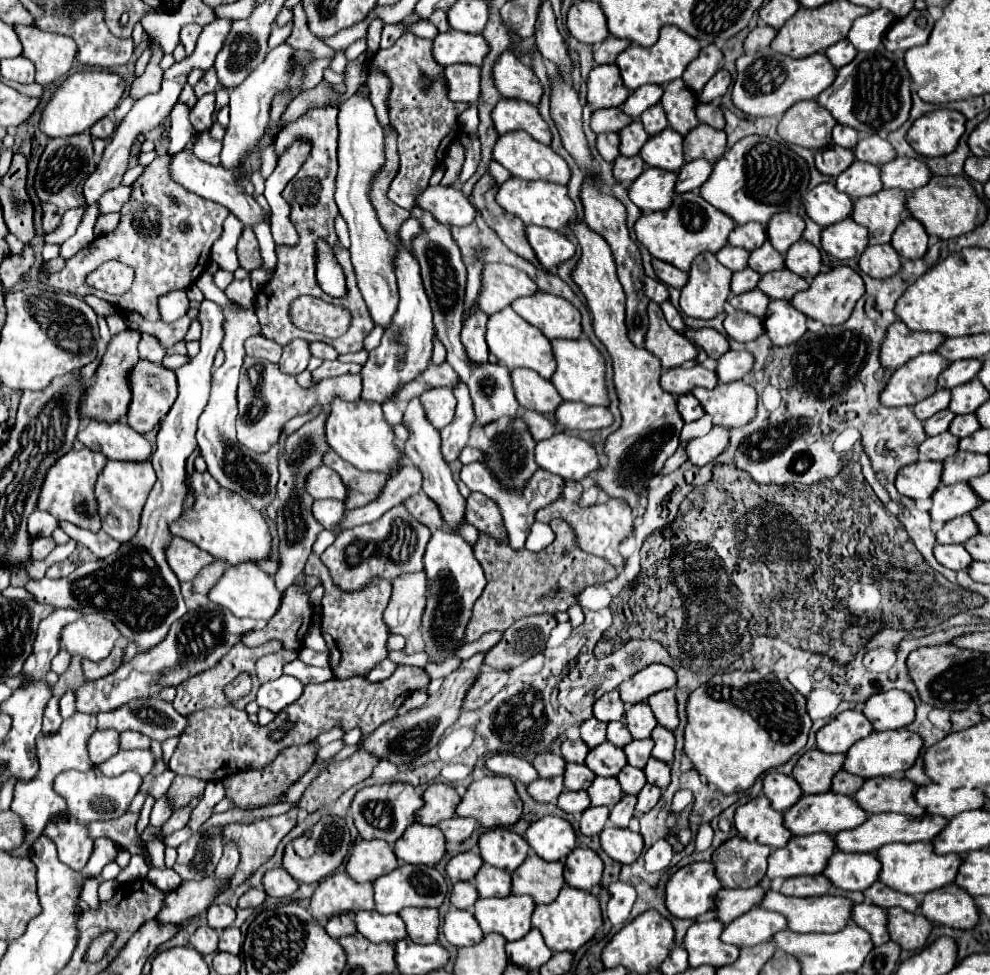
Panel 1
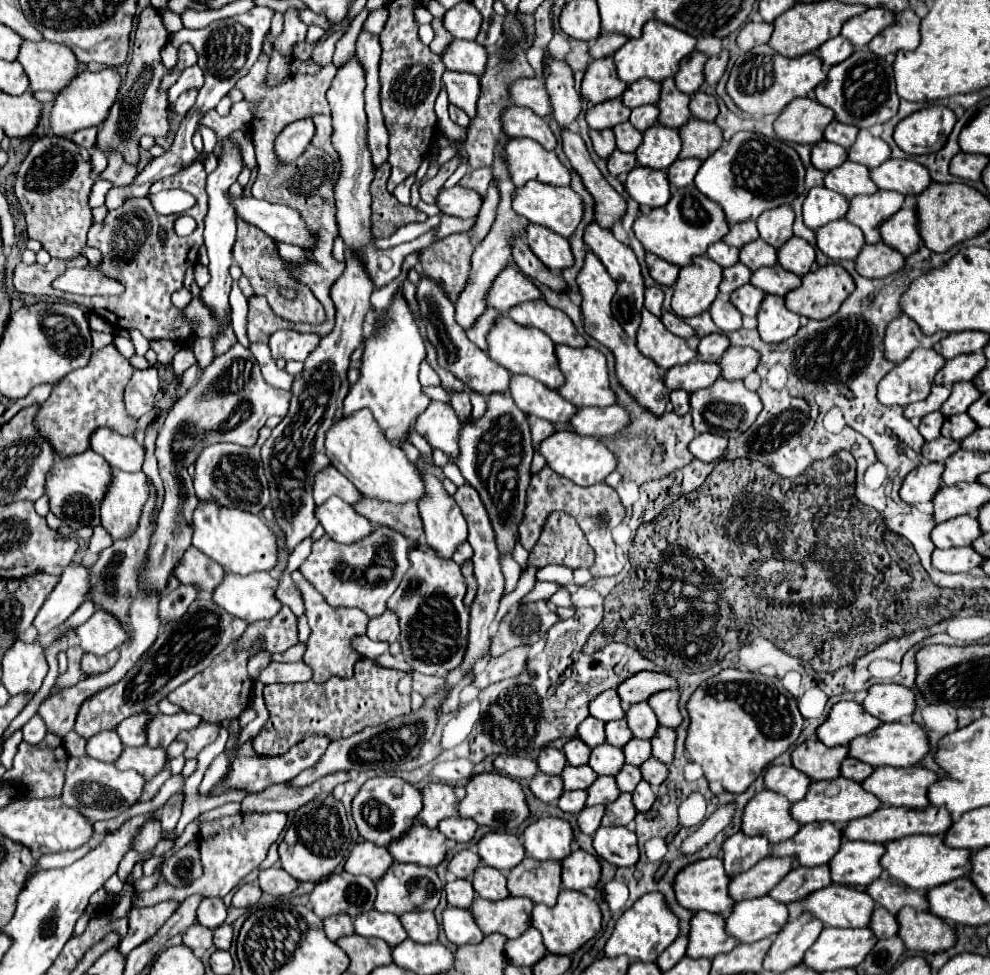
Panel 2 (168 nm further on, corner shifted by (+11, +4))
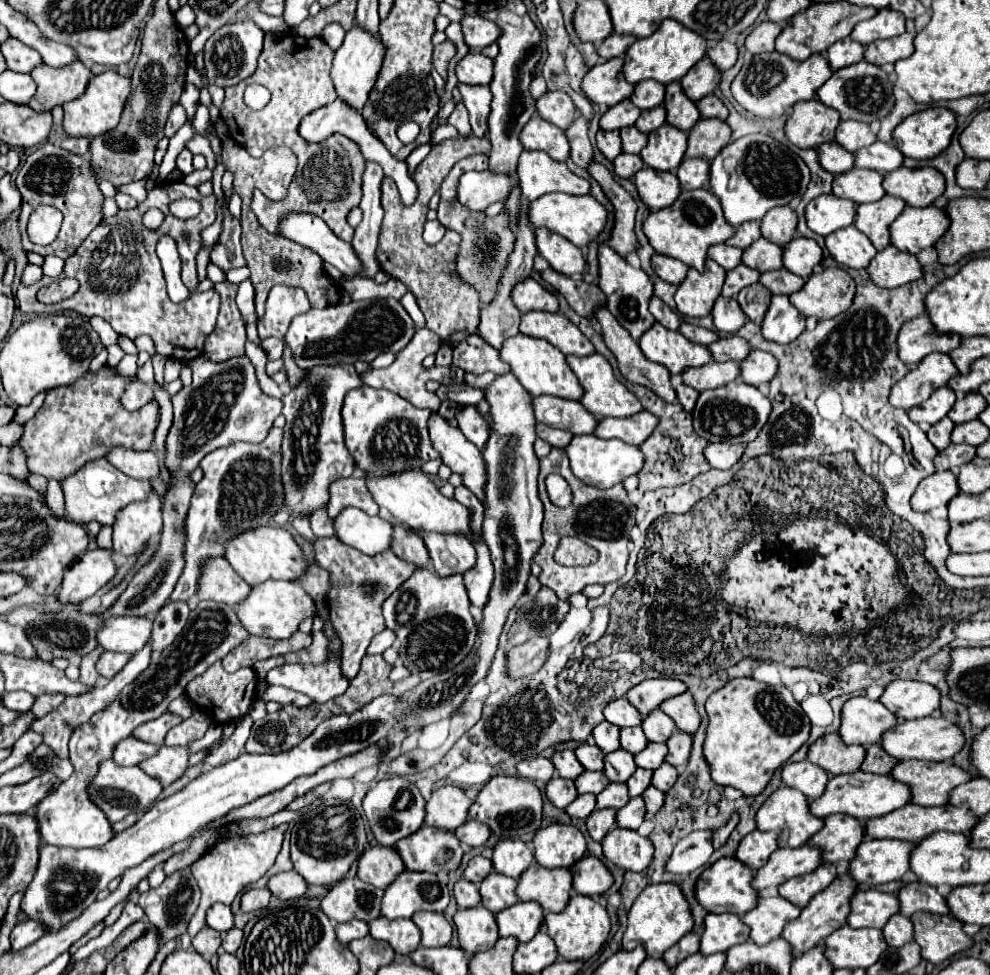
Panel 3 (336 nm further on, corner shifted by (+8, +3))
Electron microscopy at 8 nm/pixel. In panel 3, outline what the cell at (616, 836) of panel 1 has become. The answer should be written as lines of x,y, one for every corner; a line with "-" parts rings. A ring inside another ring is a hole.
611,829
601,841
603,855
625,871
643,871
653,859
653,845
631,829

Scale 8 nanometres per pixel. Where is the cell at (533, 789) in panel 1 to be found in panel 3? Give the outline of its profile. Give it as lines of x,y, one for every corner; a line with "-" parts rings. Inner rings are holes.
555,775
553,779
549,779
545,783
545,795
555,807
565,809
573,801
573,797
577,795
577,789
571,779
561,779

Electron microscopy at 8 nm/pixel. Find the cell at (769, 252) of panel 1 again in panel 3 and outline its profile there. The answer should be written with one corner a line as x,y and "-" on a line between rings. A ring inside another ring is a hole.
761,237
759,241
751,243
747,247
747,251
743,251
743,263
751,269
757,269
759,273
775,271
775,269
783,267
781,255
783,255
783,249
779,245

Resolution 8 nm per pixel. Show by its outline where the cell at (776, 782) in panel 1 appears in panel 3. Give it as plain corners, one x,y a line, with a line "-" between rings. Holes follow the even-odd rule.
799,761
799,763
785,763
781,779
783,785
799,789
807,797
807,801
813,801
823,795
829,775
817,765
811,765
809,761

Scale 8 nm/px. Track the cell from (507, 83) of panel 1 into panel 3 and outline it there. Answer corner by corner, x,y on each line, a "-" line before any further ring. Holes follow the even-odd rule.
545,91
535,101
535,109
543,119
551,121
561,129
567,129
577,115
577,107
573,105
571,97
563,91

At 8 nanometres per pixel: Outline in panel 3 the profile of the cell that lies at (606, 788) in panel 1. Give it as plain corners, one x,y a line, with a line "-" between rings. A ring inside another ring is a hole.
609,783
599,795
597,795
597,807
595,809
619,809
629,801
627,785
625,783

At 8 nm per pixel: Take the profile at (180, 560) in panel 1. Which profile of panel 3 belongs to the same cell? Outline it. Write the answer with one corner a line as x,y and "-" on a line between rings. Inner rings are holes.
211,557
201,563
199,569
199,587
197,587
197,599
213,599
219,603
235,605
247,593
251,591
251,585
247,585
223,557

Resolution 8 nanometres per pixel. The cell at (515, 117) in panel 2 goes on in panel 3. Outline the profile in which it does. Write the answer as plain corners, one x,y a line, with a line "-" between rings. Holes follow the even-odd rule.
531,117
527,125
523,127
519,141
523,143
525,149
539,149
549,153
555,161
565,161
569,157
569,143
565,133
555,127
553,123
541,119
541,117

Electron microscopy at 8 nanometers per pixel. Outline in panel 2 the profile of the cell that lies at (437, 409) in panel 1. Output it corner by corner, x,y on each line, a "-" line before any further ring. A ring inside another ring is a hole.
432,400
430,406
418,416
414,426
414,430
424,436
432,448
442,450
450,462
456,462
456,456
460,456
460,428
462,424
452,406
436,400

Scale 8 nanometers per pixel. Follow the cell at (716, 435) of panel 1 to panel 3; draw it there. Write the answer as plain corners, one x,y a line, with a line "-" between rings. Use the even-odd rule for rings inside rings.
709,443
703,451
707,463
715,469
729,469
739,461
743,455
743,445
733,445
733,443

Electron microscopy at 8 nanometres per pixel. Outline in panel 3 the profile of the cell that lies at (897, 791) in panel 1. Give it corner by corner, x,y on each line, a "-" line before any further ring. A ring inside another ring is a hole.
899,761
889,773
895,781
901,781
911,791
911,803
923,807
945,805
949,791
963,781
969,781
971,775
951,761
929,763
929,761

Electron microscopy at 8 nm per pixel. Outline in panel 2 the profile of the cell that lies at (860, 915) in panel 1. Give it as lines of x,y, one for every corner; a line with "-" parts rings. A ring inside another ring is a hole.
876,908
872,914
870,930
876,934
876,938
892,938
898,932
898,920
894,914
890,914
886,908

